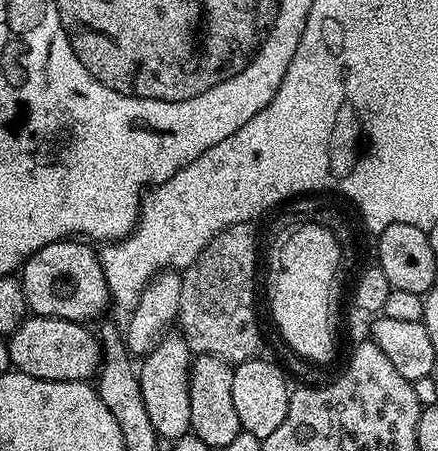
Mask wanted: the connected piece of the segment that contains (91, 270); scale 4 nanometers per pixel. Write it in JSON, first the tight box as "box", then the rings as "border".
{"box":[21,238,113,322],"border":[[[79,238],[58,240],[41,246],[23,263],[21,279],[28,309],[36,316],[91,322],[107,308],[113,299],[107,284],[105,270],[99,261],[99,252],[90,243]]]}

